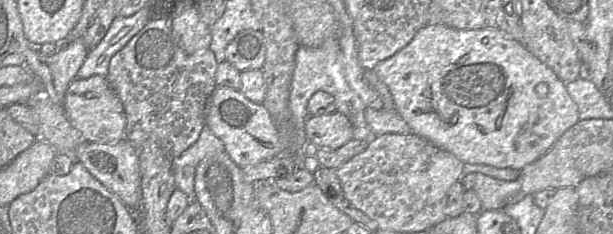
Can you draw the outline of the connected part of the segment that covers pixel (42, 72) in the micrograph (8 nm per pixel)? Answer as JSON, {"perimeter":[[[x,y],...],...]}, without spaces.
{"perimeter":[[[81,40],[63,47],[54,56],[45,56],[40,48],[30,46],[25,51],[25,67],[43,82],[51,101],[63,107],[66,91],[84,63],[89,50]]]}

